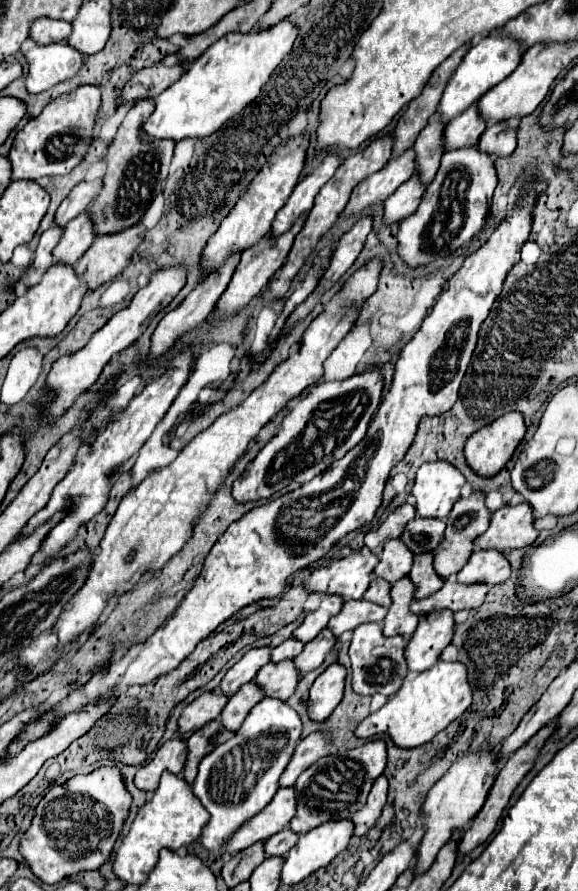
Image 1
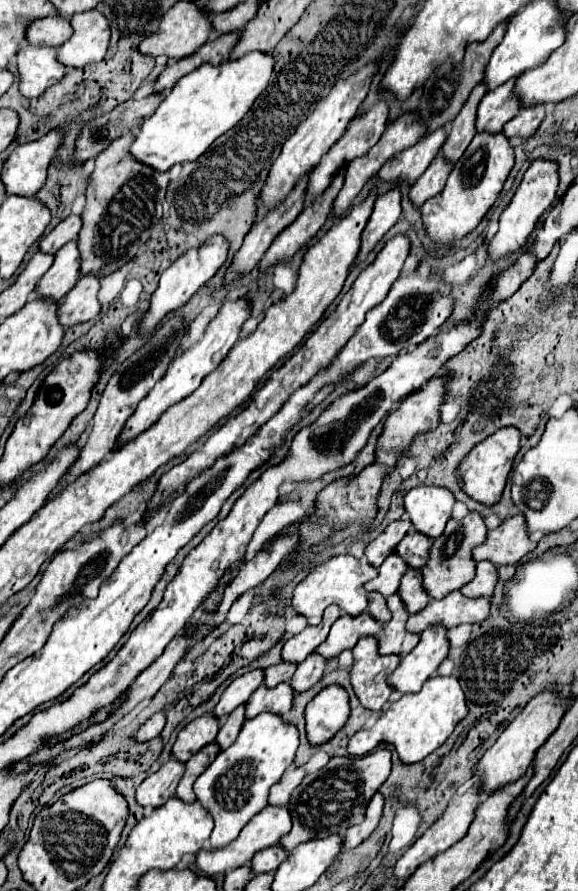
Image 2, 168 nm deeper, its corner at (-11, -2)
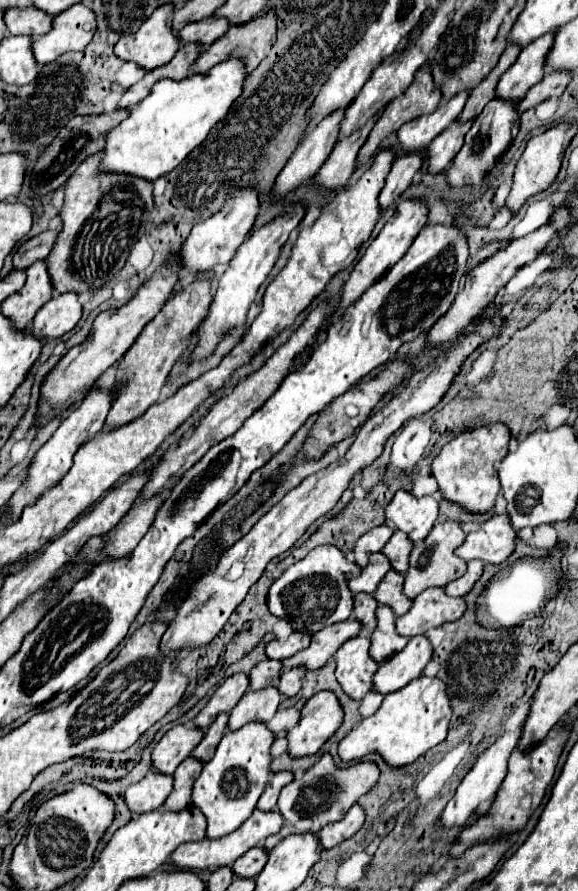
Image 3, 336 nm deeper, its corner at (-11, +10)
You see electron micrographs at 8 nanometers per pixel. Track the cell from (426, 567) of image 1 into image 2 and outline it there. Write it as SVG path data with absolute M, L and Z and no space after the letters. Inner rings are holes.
M409 568L405 572L405 576L401 578L397 594L401 596L405 610L409 614L421 612L427 606L427 602L431 600L429 596L425 596L425 590L421 588L421 570L413 570L413 568Z

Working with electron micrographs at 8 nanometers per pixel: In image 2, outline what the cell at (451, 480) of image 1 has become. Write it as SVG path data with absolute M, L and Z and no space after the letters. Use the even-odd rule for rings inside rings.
M419 486L405 494L405 516L409 516L417 532L437 538L451 518L453 504L455 498L447 488Z

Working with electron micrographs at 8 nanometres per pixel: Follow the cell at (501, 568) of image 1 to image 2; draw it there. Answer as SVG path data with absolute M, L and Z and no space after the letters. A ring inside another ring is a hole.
M479 562L475 578L469 584L465 584L459 592L467 598L491 596L493 588L495 588L495 582L497 582L497 568L489 562Z

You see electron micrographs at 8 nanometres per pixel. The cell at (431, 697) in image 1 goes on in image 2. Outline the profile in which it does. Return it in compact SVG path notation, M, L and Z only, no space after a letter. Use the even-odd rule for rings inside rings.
M435 676L429 678L417 694L403 694L391 708L381 714L371 730L359 730L349 738L347 754L349 756L365 756L379 744L391 744L399 754L399 760L405 764L421 762L433 750L437 750L453 732L453 728L467 716L465 694L455 676Z

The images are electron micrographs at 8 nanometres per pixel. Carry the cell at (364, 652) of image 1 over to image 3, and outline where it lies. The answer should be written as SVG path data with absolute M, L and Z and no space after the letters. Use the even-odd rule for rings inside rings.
M355 636L335 654L335 676L343 690L355 700L363 700L365 694L373 690L373 674L379 670L379 662L369 656L369 644L369 638Z

